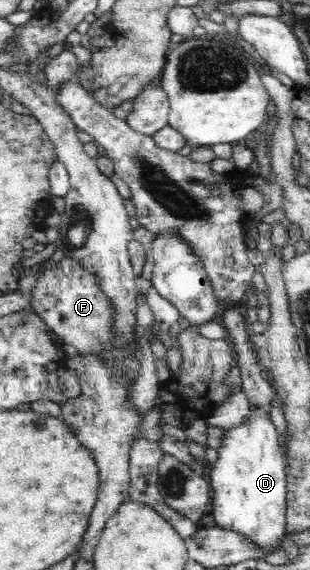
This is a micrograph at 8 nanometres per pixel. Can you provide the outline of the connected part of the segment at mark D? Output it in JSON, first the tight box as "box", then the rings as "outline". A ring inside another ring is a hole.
{"box":[207,405,287,548],"outline":[[[250,405],[250,413],[248,415],[248,422],[239,425],[238,427],[232,427],[230,429],[224,429],[223,441],[221,445],[216,449],[218,453],[217,461],[207,472],[207,479],[210,481],[211,486],[211,512],[214,515],[216,526],[223,529],[235,531],[248,537],[253,544],[260,548],[269,548],[269,546],[279,545],[279,541],[282,540],[286,531],[286,493],[287,493],[287,480],[286,480],[286,465],[283,455],[281,454],[281,445],[279,445],[279,433],[277,427],[273,424],[273,421],[269,418],[269,412],[265,410],[257,410],[257,408]]]}

